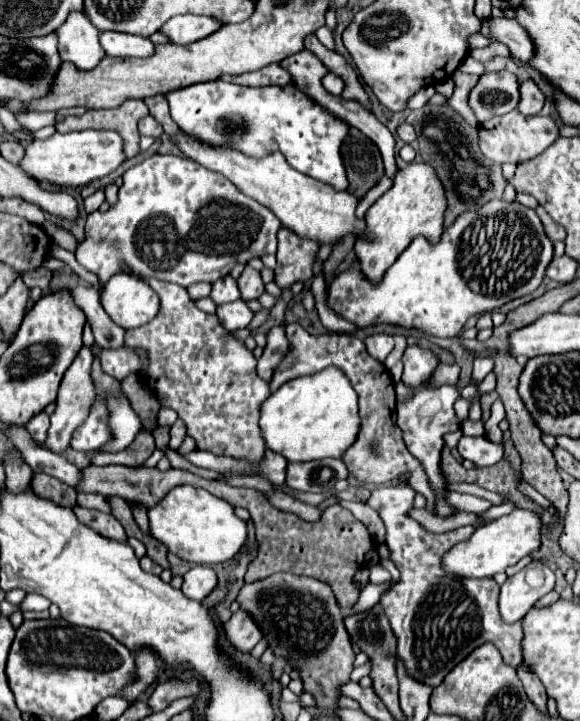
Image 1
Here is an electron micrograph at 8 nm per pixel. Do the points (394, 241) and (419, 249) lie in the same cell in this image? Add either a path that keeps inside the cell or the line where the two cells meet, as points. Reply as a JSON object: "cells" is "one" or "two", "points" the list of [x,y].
{"cells":"two","points":[[381,279],[386,270],[396,262],[397,257],[404,252],[414,238],[424,237],[429,239],[431,243],[437,244],[445,228]]}

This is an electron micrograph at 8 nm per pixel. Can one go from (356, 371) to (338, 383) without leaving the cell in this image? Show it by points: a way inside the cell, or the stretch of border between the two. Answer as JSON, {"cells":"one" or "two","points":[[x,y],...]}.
{"cells":"two","points":[[284,384],[300,376],[321,372],[328,366],[339,368],[352,383],[352,388],[354,388],[359,398],[361,428],[358,434]]}

